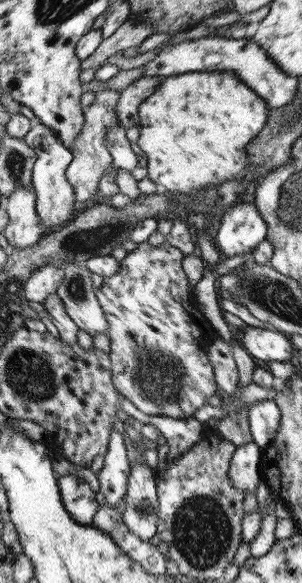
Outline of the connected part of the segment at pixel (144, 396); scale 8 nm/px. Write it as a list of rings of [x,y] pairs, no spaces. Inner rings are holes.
[[[147,240],[136,243],[135,247],[130,252],[127,252],[122,260],[118,261],[119,267],[117,267],[115,275],[103,278],[101,285],[94,289],[95,297],[108,323],[106,335],[109,338],[110,344],[107,359],[110,360],[110,374],[114,388],[118,391],[119,395],[125,397],[127,401],[130,401],[141,413],[145,413],[145,415],[163,415],[171,419],[180,420],[191,418],[195,410],[205,405],[207,399],[215,394],[216,391],[212,367],[210,366],[205,348],[210,340],[215,337],[215,331],[212,329],[208,319],[200,312],[194,294],[190,292],[187,277],[181,268],[182,258],[182,251],[179,251],[179,248],[173,247],[165,241],[158,247],[150,245]]]

